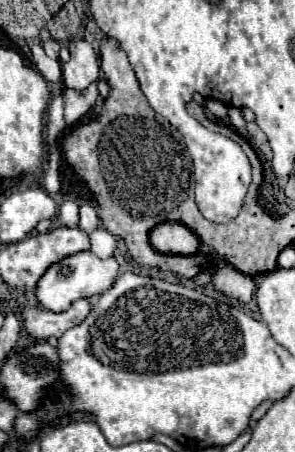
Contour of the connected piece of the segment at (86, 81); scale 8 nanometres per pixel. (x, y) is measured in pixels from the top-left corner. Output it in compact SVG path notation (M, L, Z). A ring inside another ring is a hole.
M84 39L70 43L70 61L62 65L62 79L66 87L84 93L90 83L98 79L100 65L92 51L92 45Z

